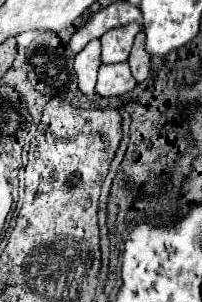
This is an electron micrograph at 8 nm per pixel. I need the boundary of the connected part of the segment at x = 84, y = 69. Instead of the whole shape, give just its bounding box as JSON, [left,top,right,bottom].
[75,40,101,94]

